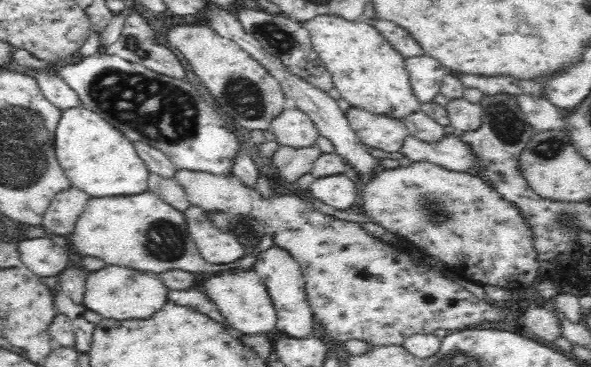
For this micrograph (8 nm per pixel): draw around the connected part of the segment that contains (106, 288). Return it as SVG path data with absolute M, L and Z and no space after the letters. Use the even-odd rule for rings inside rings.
M105 266L97 272L91 272L85 282L85 306L99 313L103 318L127 320L127 318L151 318L167 304L169 288L154 273L121 268L121 266Z

